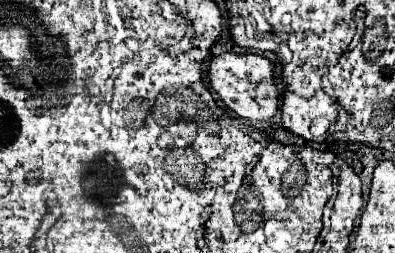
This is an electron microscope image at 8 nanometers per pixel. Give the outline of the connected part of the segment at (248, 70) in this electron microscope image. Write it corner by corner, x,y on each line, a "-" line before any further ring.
226,52
214,56
208,66
210,88
222,98
222,102
240,118
270,120
278,110
278,88
274,84
274,64
256,54

